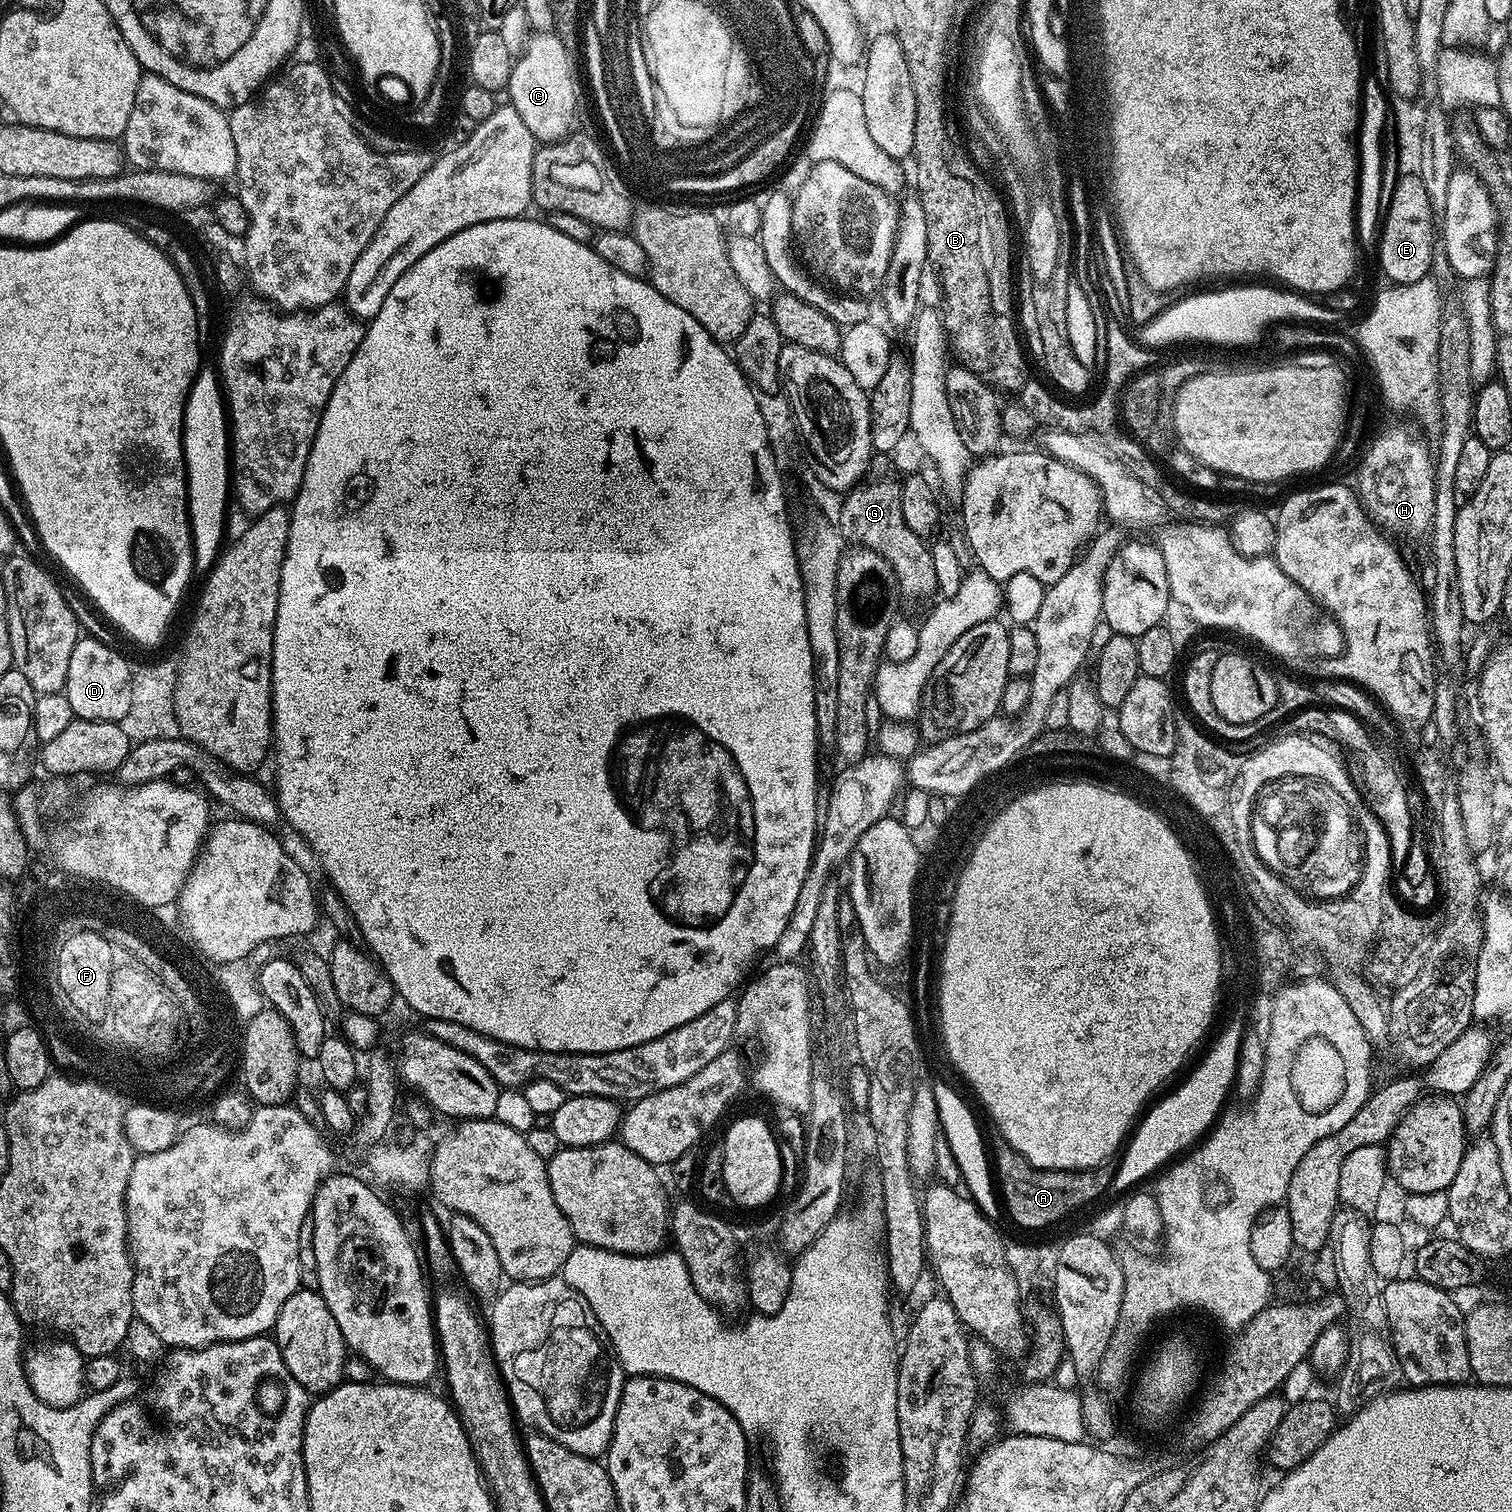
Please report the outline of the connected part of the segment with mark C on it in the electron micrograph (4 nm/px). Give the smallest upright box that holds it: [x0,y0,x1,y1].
[506,31,576,141]

